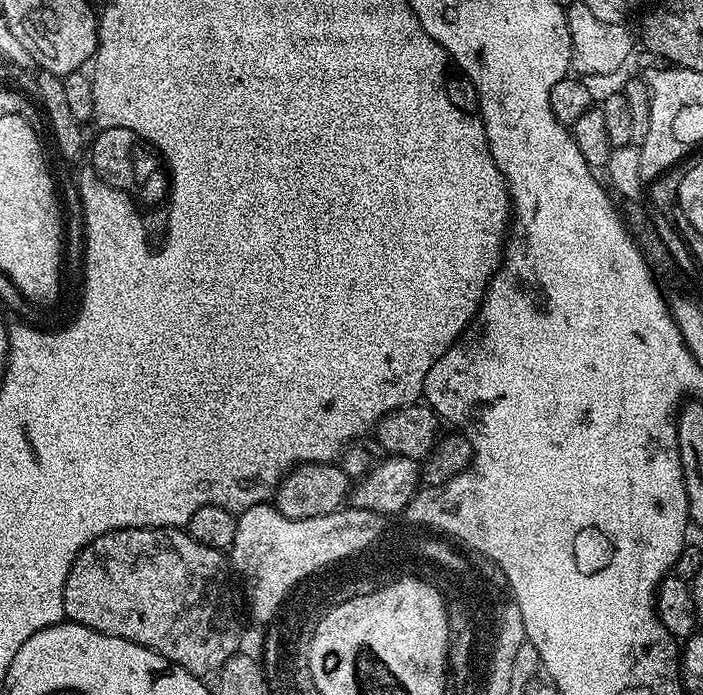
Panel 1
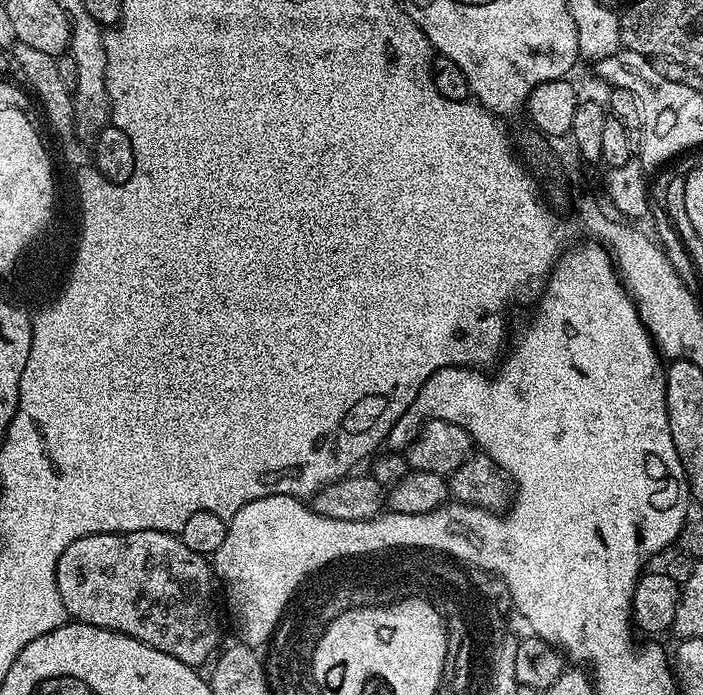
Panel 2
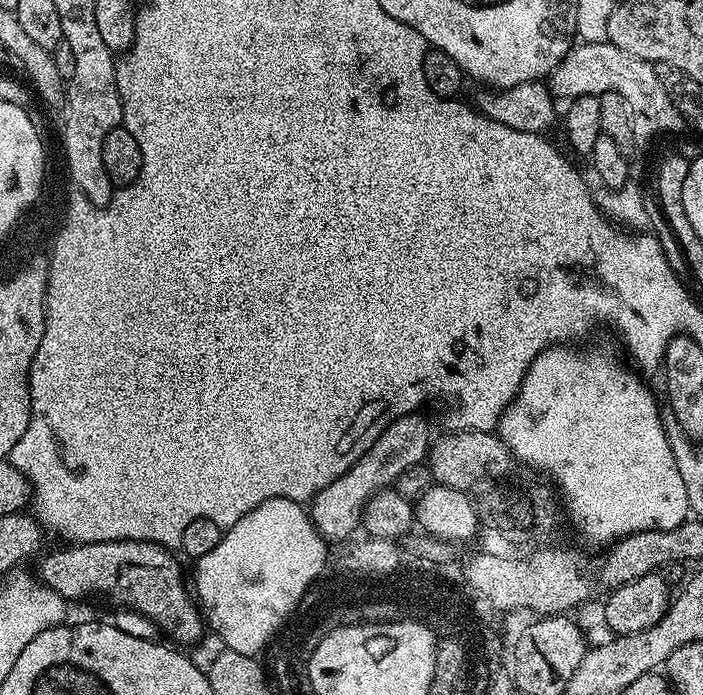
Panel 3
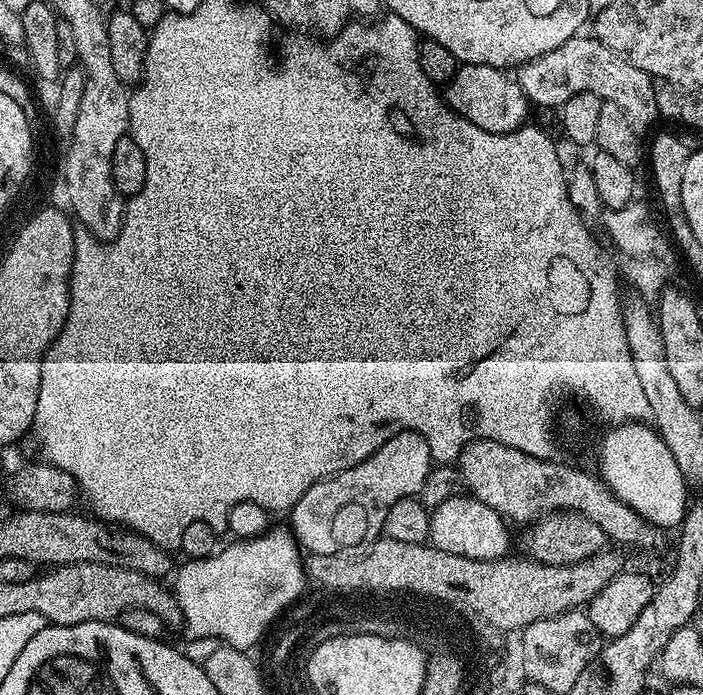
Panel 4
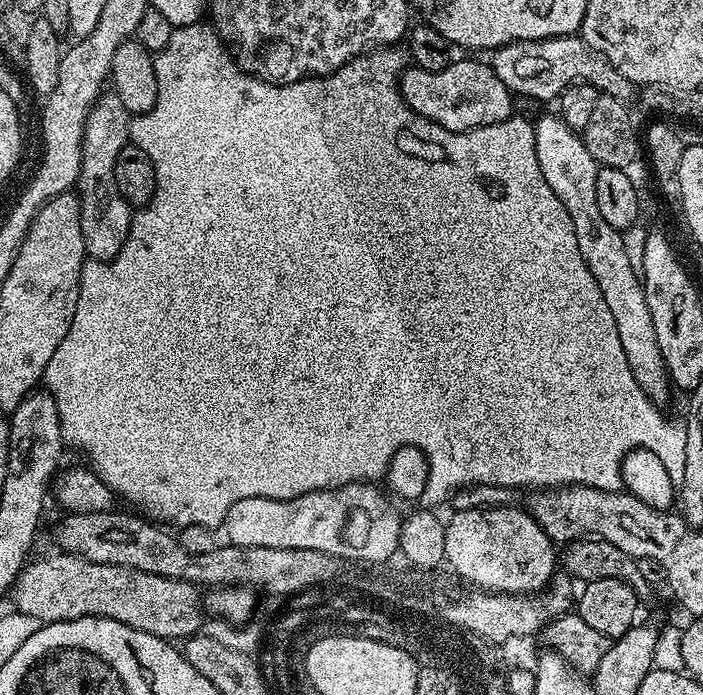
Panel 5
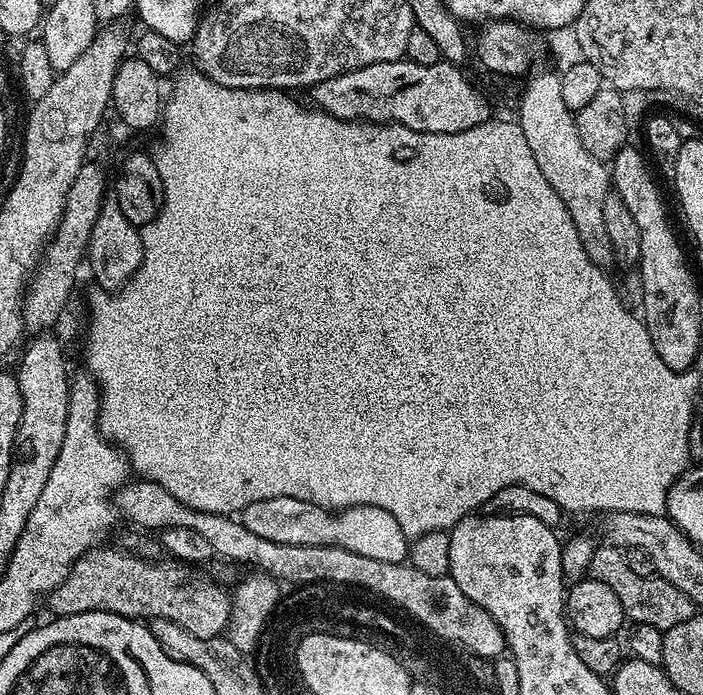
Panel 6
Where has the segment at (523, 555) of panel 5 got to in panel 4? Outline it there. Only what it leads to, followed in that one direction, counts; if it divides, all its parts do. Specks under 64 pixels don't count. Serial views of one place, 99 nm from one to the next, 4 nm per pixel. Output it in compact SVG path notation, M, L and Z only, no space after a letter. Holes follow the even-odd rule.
M461 494L442 502L437 508L431 509L430 513L428 535L431 547L470 559L494 560L509 555L507 528L509 525L505 517L499 516L481 500L474 500L471 495Z

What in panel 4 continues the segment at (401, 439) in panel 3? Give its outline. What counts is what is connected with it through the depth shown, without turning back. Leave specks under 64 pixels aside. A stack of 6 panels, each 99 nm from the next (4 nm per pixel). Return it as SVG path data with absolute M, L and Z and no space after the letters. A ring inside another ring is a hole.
M416 436L416 444L383 444L378 451L370 454L362 462L350 464L338 472L325 476L324 479L311 484L298 498L298 502L290 510L292 525L290 531L296 537L296 543L305 553L338 554L338 550L359 548L361 544L369 543L384 532L388 511L400 499L415 497L422 490L428 477L428 469L433 467L434 457L424 436Z

